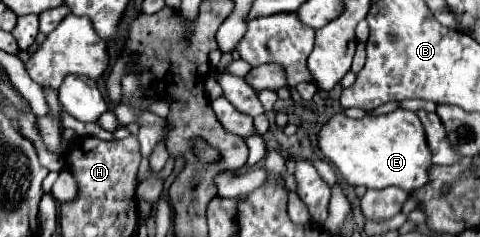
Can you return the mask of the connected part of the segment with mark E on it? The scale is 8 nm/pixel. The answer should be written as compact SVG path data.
M398 108L386 116L366 116L362 120L336 114L322 128L318 144L324 156L352 186L376 190L398 186L406 192L414 192L430 182L432 152L426 142L424 126L414 112Z

